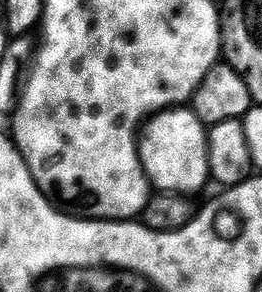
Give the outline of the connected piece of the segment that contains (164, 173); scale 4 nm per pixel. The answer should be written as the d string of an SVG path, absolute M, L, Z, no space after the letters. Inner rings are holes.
M168 109L151 116L139 139L139 160L156 192L192 197L209 183L207 133L208 128L191 109Z

